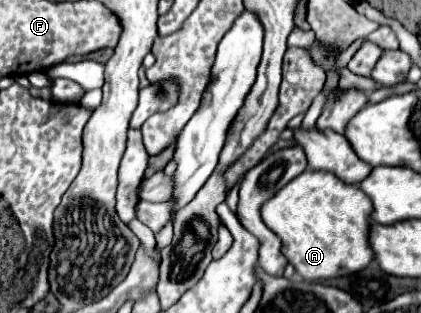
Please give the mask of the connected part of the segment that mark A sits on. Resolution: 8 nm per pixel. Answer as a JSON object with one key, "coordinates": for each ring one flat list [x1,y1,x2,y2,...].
{"coordinates":[[302,172,262,206,262,220,282,240,282,254,296,268,296,274,308,282,350,276,374,262,376,254,368,244,370,214,372,204,368,196,358,186,340,182,332,172]]}

